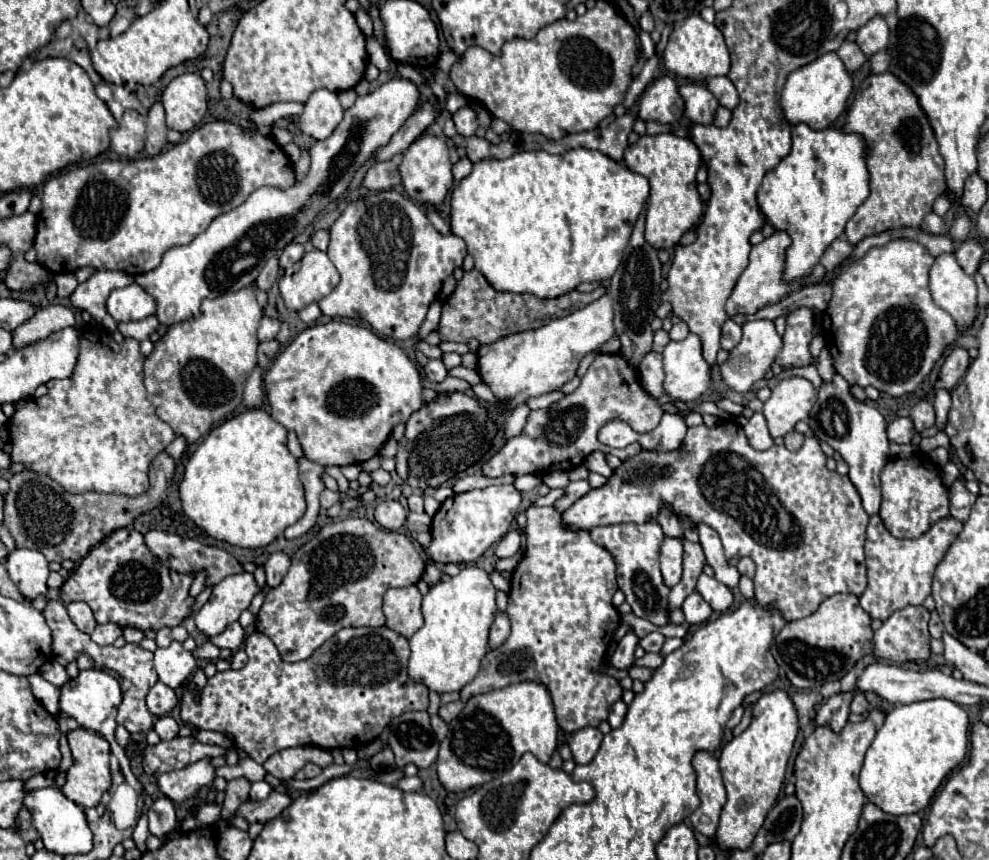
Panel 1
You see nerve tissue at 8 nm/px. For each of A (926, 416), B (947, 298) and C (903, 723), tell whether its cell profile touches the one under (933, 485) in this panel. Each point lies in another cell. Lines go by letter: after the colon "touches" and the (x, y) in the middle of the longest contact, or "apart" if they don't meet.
A: apart
B: apart
C: apart

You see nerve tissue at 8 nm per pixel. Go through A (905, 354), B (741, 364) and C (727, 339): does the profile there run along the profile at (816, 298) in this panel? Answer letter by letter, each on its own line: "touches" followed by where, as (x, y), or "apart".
A: touches (830, 298)
B: touches (758, 319)
C: touches (736, 322)

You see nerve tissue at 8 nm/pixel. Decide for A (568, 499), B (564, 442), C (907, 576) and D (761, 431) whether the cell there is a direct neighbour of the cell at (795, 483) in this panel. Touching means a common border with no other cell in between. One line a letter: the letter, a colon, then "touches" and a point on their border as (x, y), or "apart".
A: touches (576, 500)
B: touches (632, 456)
C: touches (865, 557)
D: touches (751, 444)

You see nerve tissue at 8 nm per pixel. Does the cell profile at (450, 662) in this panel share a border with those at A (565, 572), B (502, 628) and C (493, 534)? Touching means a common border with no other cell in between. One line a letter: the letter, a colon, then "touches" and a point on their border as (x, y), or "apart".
A: touches (476, 673)
B: touches (489, 630)
C: touches (469, 564)

